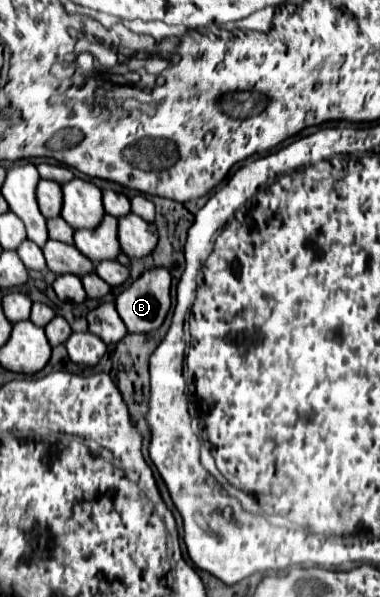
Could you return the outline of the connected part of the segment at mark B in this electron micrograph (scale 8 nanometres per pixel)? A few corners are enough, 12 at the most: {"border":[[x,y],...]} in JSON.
{"border":[[167,269],[145,271],[115,305],[129,333],[161,327],[171,307]]}

